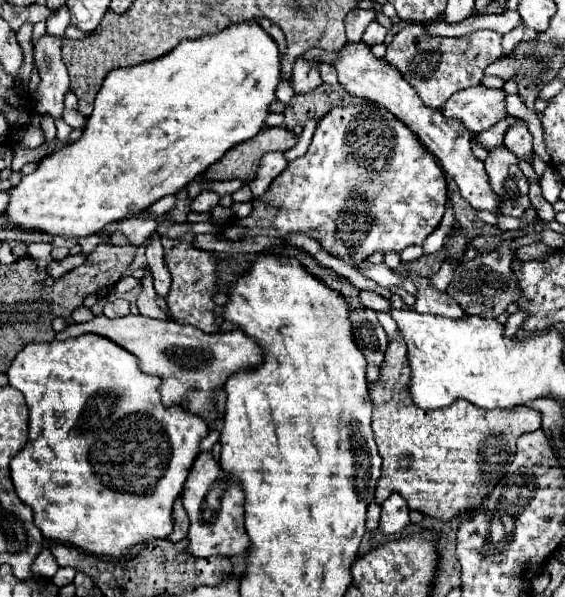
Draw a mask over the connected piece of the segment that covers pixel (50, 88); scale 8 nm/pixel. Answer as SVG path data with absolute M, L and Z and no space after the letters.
M44 34L34 44L34 60L40 72L40 86L36 90L34 110L42 116L52 116L54 120L62 118L64 96L70 90L68 70L60 56L62 40Z

